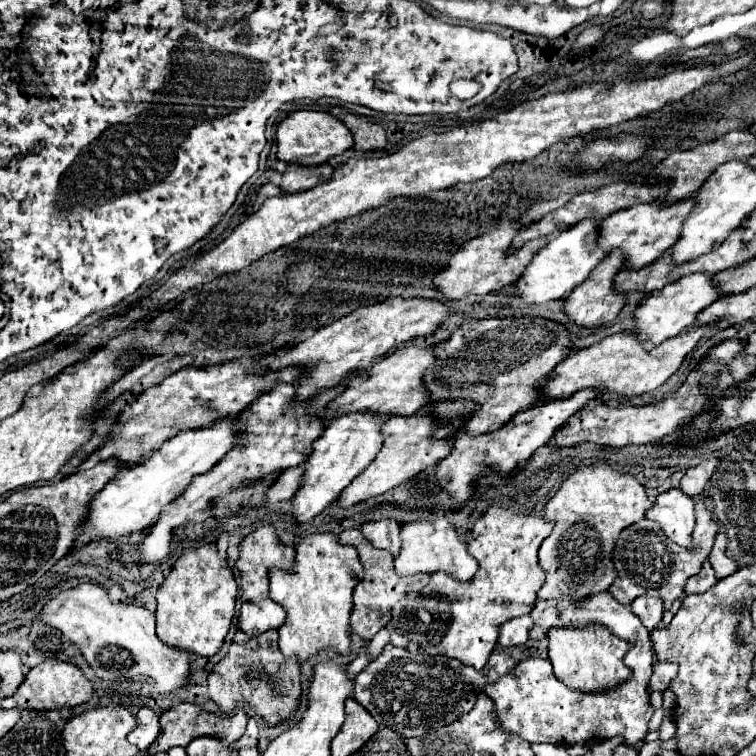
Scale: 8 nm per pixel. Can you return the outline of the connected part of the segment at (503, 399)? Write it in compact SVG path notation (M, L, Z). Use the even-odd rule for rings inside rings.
M547 318L465 320L445 342L433 348L437 348L437 364L425 372L429 404L459 398L473 400L477 408L465 420L463 430L469 434L485 434L501 428L511 416L533 406L539 398L539 386L569 356L571 338L565 326Z

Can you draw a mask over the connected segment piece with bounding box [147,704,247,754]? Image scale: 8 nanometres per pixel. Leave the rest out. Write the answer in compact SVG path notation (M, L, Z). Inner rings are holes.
M177 704L175 708L171 708L159 716L159 730L161 732L147 752L149 754L167 752L173 746L185 748L191 740L201 738L201 736L213 736L213 738L221 740L223 744L233 744L235 740L239 740L243 736L245 724L247 724L247 716L241 710L237 714L211 714L205 710L199 710L199 706L195 706L195 704Z

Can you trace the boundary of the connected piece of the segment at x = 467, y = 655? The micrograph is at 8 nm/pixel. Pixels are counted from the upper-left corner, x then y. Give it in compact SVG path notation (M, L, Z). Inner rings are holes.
M491 504L489 510L475 520L475 528L467 542L469 554L479 562L475 578L463 584L449 578L445 572L433 574L423 590L409 592L409 596L393 606L387 624L391 630L389 642L409 648L411 652L429 656L443 654L481 670L495 650L501 624L533 610L537 590L545 582L537 550L551 530L553 522L541 516L517 516L499 504Z

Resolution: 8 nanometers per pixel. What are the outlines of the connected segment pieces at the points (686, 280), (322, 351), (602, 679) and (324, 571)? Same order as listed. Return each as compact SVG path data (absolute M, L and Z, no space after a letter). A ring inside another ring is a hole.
M689 274L683 276L681 280L667 284L665 288L651 292L649 296L643 298L643 302L639 304L639 308L633 314L635 320L635 328L633 332L637 334L637 340L641 338L641 344L645 344L645 350L661 344L667 338L673 338L689 328L695 326L697 322L697 314L707 308L709 304L713 304L719 298L717 288L711 284L711 278L707 274Z
M387 298L385 302L379 304L359 306L355 312L335 320L325 328L319 328L305 342L289 348L287 352L277 354L275 360L267 366L267 370L275 372L287 366L301 368L303 374L297 380L297 402L305 402L321 394L323 390L337 386L347 376L365 370L375 360L383 358L391 348L411 338L425 336L437 330L447 316L449 310L445 304L437 300L425 300L425 298L409 298L409 300Z
M585 626L581 630L551 630L549 632L549 660L553 664L557 680L567 684L573 690L583 692L603 692L609 688L617 688L629 680L631 670L625 666L623 656L631 648L629 642L615 638L605 626Z
M311 534L301 540L297 546L297 560L295 560L295 572L283 572L273 570L269 574L271 580L271 598L281 604L287 612L287 622L279 628L279 648L285 658L295 656L299 664L307 662L311 656L315 656L321 650L335 650L337 654L351 654L351 628L349 628L349 616L353 612L353 588L357 582L361 582L363 566L359 562L359 556L353 546L341 546L339 538L335 534Z

